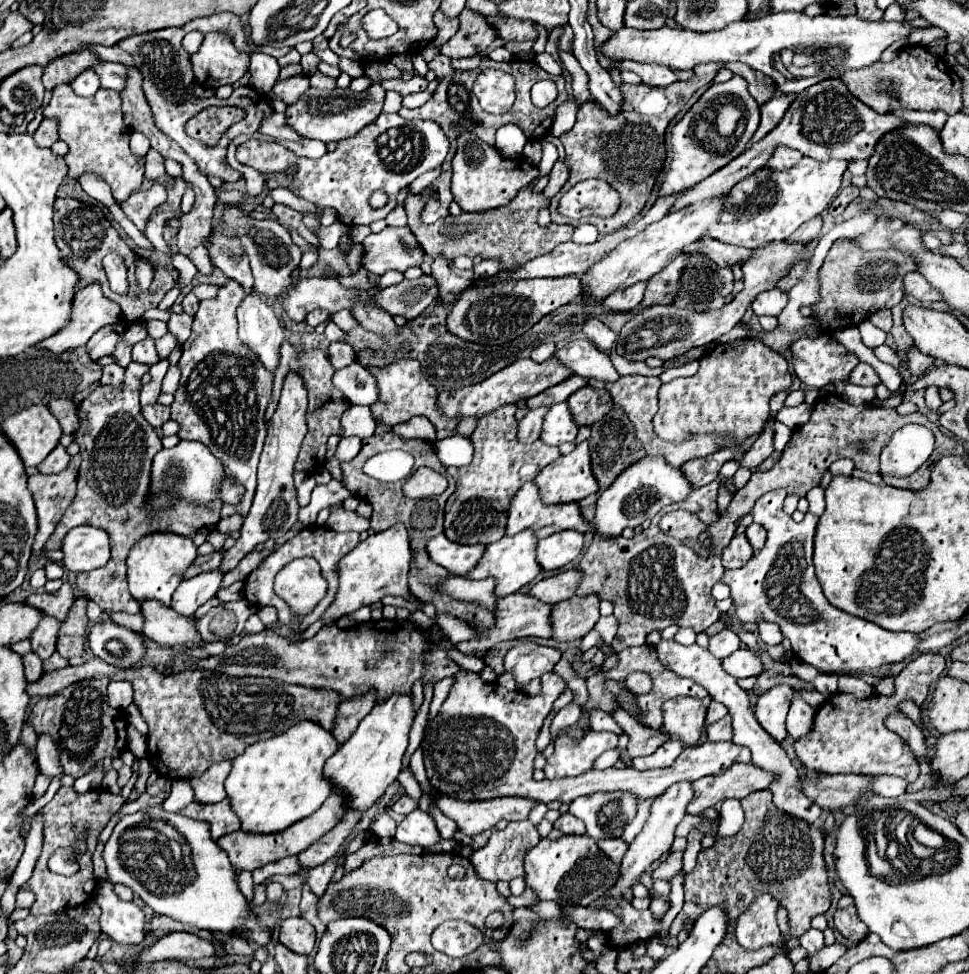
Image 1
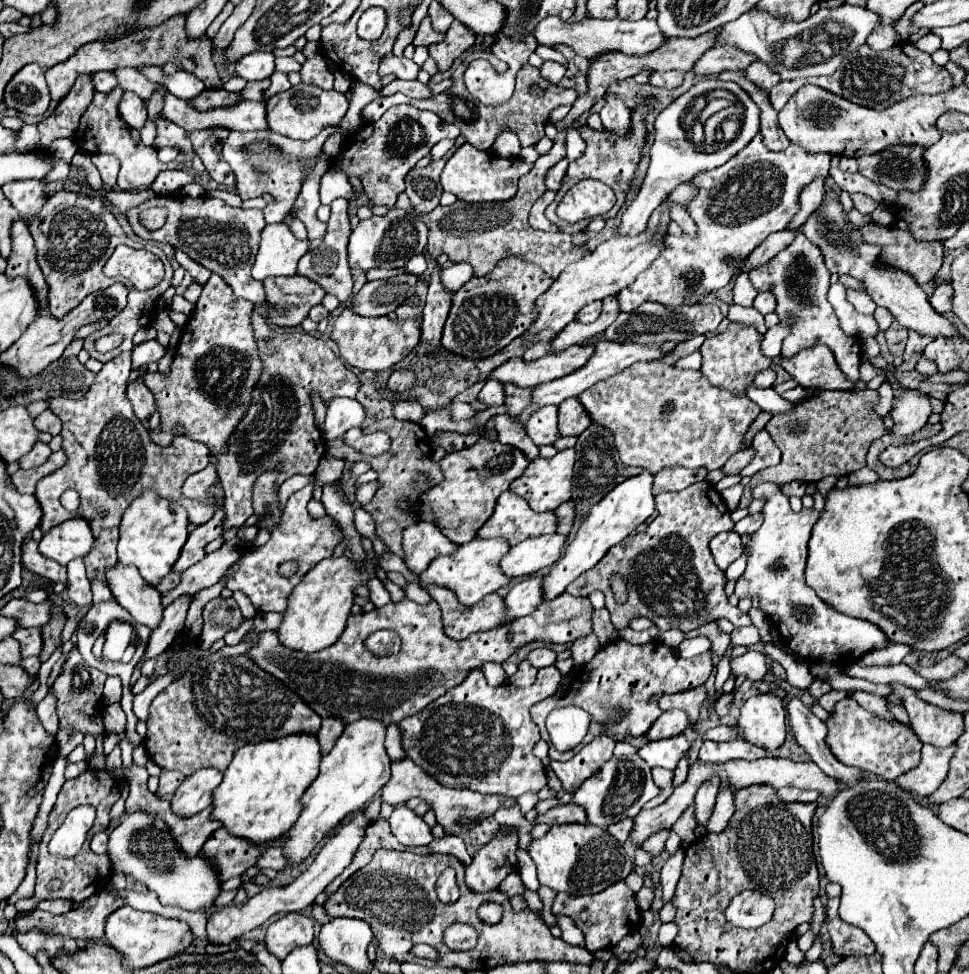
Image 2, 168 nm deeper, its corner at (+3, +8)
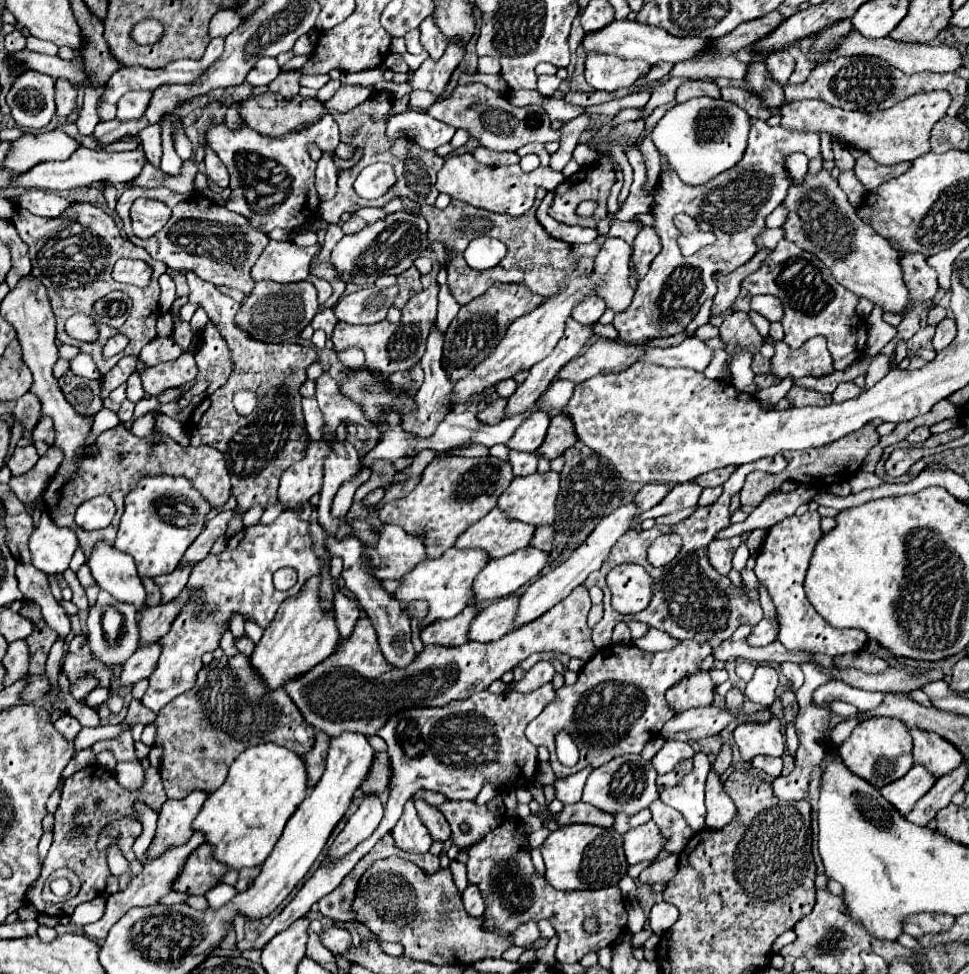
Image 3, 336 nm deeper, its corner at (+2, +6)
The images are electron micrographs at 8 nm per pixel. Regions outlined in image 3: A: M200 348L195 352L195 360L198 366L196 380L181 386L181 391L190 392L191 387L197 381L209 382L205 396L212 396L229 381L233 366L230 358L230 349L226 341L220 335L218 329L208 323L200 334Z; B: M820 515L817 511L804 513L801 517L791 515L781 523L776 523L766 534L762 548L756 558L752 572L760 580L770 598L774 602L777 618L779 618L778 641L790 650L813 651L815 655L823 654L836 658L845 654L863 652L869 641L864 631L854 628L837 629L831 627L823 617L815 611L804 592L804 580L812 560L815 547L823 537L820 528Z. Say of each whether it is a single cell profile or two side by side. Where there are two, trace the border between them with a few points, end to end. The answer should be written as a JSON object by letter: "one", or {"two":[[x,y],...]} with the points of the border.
{"A":"one","B":"one"}

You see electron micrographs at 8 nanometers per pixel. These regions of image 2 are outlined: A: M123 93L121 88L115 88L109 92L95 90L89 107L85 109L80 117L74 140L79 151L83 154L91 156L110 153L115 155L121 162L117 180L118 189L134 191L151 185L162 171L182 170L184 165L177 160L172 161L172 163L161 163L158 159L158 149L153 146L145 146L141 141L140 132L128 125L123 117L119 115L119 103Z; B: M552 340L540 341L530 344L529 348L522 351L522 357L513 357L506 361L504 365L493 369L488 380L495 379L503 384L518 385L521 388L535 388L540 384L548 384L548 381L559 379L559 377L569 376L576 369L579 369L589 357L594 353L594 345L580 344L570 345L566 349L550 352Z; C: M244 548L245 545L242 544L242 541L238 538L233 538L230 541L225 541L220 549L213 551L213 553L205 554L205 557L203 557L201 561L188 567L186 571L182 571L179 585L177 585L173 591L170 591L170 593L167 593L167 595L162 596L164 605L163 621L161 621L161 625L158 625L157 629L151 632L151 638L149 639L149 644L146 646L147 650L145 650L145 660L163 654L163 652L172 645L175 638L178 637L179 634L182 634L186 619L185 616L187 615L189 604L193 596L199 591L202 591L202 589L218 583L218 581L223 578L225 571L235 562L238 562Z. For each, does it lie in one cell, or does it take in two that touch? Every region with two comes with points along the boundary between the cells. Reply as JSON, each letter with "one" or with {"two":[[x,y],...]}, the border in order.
{"A":"one","B":{"two":[[549,352],[534,359],[525,360],[522,356]]},"C":{"two":[[192,597],[186,593],[178,595],[164,606]]}}

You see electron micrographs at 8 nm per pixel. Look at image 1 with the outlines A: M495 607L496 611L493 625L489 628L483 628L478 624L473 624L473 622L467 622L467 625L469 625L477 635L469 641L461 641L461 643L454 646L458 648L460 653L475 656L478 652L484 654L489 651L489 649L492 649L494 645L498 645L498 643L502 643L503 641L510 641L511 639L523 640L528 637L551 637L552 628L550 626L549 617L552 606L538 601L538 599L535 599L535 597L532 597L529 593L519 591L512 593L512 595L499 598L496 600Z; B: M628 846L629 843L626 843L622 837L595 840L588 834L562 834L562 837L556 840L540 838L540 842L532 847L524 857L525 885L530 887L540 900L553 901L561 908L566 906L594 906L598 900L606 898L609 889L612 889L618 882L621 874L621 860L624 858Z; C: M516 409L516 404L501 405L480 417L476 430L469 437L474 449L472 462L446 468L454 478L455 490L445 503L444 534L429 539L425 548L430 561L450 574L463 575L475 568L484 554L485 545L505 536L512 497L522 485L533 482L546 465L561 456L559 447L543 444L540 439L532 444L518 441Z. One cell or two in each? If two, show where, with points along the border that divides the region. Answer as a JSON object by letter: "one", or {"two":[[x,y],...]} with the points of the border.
{"A":"one","B":{"two":[[597,840],[597,846],[605,854],[613,860],[620,862]]},"C":{"two":[[442,534],[454,542],[466,544],[479,543],[484,546]]}}

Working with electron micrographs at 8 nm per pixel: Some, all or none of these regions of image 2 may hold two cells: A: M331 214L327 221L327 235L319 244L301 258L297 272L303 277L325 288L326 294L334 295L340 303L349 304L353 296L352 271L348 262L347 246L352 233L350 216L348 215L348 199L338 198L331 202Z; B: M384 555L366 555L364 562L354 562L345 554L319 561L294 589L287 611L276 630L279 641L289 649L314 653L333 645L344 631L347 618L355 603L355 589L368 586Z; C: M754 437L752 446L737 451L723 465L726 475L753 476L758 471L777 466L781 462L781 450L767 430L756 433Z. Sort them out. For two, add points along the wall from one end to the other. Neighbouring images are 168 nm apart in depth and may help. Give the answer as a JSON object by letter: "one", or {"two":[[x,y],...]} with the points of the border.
{"A":"one","B":"one","C":{"two":[[752,445],[755,454],[740,473]]}}

